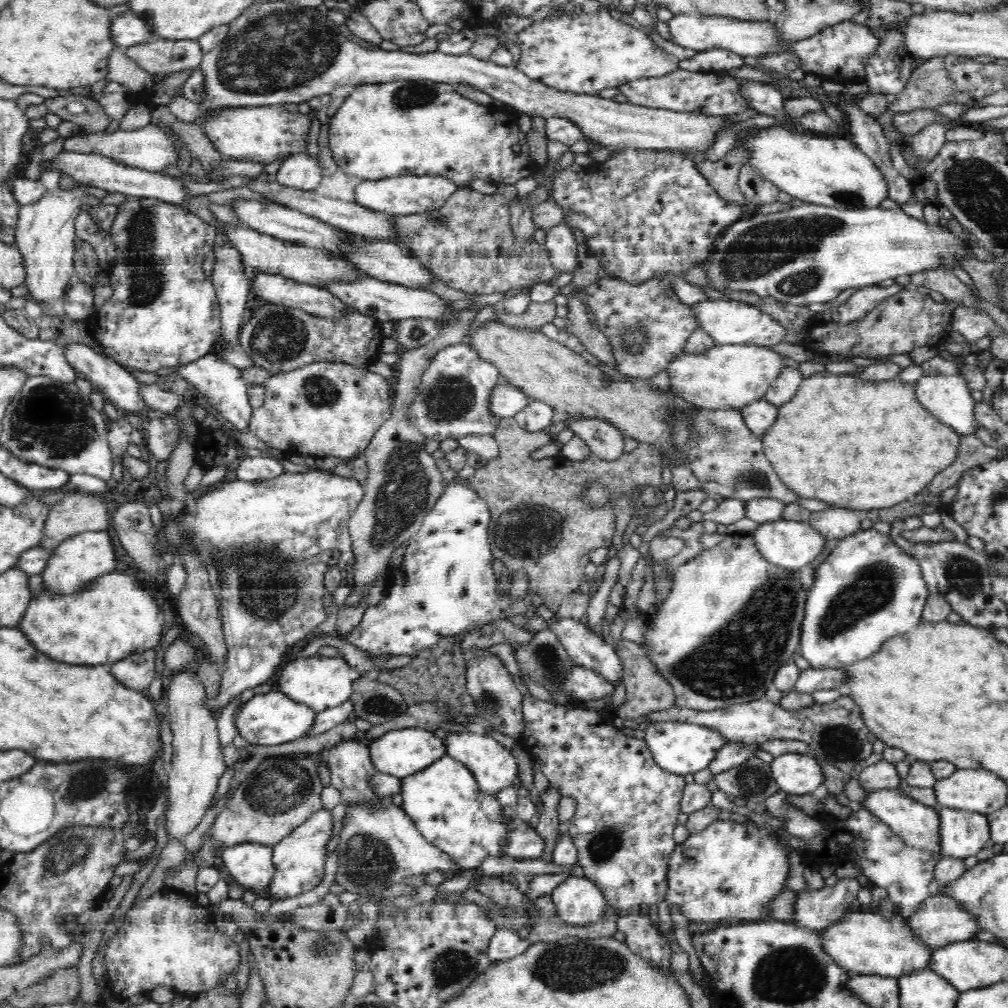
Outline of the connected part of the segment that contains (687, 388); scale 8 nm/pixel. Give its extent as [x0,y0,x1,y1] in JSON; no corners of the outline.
[663,344,786,410]

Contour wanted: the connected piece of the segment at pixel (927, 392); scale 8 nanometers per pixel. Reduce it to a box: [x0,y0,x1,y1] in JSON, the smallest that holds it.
[915,374,985,436]

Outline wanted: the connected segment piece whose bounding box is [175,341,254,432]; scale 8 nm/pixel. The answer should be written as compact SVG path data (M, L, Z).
M221 341L217 349L211 354L198 358L196 362L182 365L175 372L191 384L191 389L200 392L207 398L208 406L214 406L220 411L222 418L226 418L239 431L247 432L248 423L251 421L253 406L249 403L249 384L242 377L242 369L222 359L222 352L226 349L226 343Z

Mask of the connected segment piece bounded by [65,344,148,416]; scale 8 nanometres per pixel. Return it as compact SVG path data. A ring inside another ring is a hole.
M70 344L68 350L65 350L67 361L75 368L80 374L84 372L86 379L92 384L96 384L96 388L100 388L99 392L104 392L104 398L111 400L118 409L128 412L136 412L139 416L146 414L148 408L142 399L140 393L140 384L130 371L126 370L120 364L116 364L115 360L108 360L108 357L101 353L96 354L95 348L88 348L86 344Z

